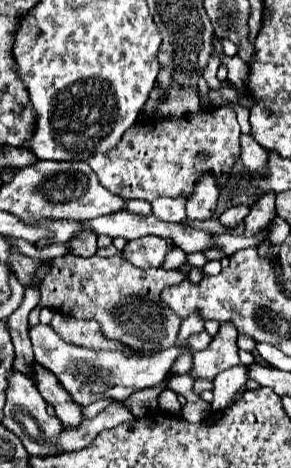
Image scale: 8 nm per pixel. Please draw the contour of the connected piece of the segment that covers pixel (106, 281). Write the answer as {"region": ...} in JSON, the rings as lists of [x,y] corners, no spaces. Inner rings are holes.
{"region":[[[67,254],[53,258],[51,264],[53,268],[41,286],[41,306],[49,306],[51,310],[79,320],[99,320],[105,336],[131,344],[143,354],[173,346],[181,318],[159,300],[159,294],[167,286],[181,284],[187,274],[165,268],[141,270],[129,264],[123,256],[101,258],[97,254],[91,258]]]}

